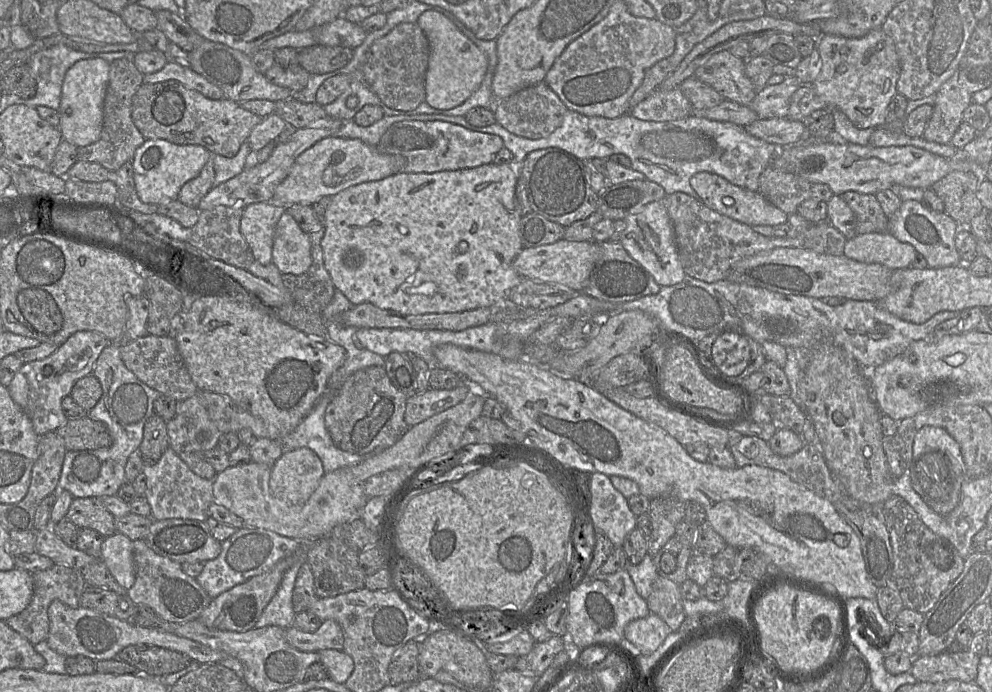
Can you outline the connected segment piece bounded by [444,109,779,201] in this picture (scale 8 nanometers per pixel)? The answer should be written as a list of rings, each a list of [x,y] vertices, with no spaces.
[[[567,109],[562,124],[548,137],[540,139],[528,139],[517,136],[507,131],[497,122],[485,127],[476,127],[471,125],[464,116],[445,116],[444,122],[460,125],[473,132],[499,136],[503,141],[504,147],[512,153],[514,166],[520,165],[529,153],[551,147],[559,148],[582,161],[590,161],[594,158],[608,159],[614,154],[624,154],[630,159],[633,170],[641,172],[646,179],[662,186],[667,195],[683,192],[698,201],[701,198],[690,185],[690,179],[694,174],[698,172],[713,173],[725,178],[734,185],[757,192],[760,175],[779,151],[778,146],[750,135],[742,126],[731,122],[714,121],[691,115],[668,122],[654,122],[640,120],[630,114],[624,114],[617,118],[589,117]]]

